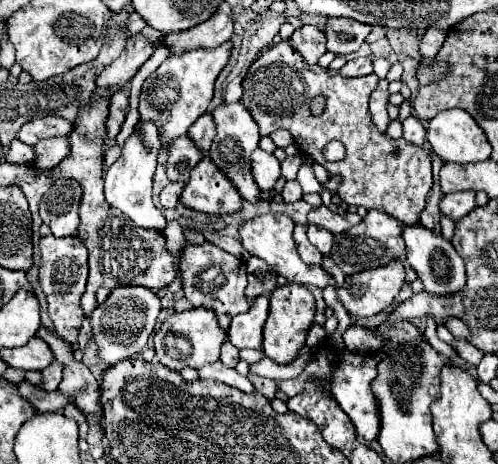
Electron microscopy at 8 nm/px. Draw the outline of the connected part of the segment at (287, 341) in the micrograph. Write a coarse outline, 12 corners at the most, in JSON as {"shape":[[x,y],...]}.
{"shape":[[305,285],[271,293],[263,353],[279,365],[295,361],[315,321]]}

